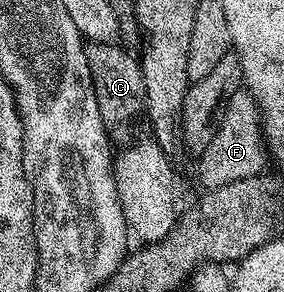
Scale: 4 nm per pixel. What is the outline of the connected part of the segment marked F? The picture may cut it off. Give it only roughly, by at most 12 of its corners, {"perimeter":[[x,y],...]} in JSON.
{"perimeter":[[248,90],[226,98],[196,159],[202,187],[255,178],[267,162]]}

